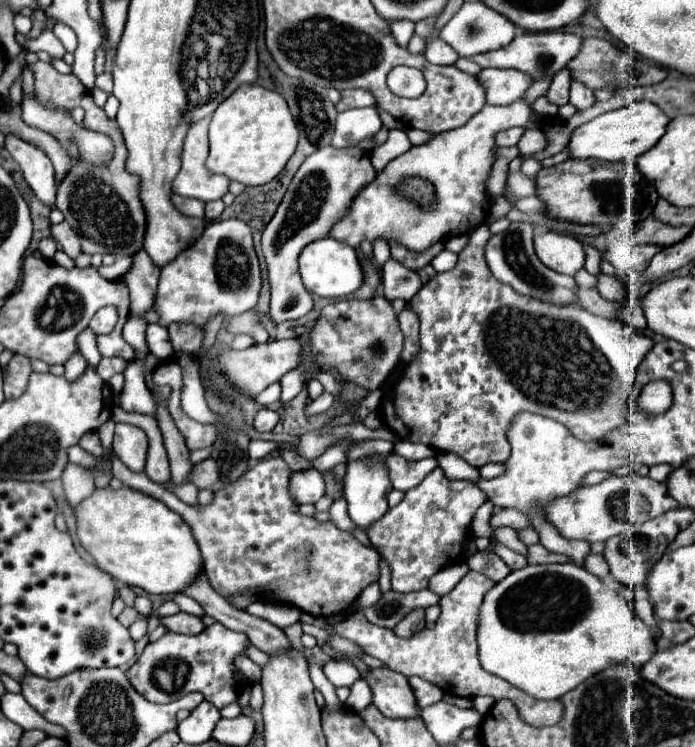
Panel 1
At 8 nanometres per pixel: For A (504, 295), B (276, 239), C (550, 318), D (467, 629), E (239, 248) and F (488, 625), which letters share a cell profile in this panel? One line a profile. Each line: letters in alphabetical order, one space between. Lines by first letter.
A C
B
D
E
F

